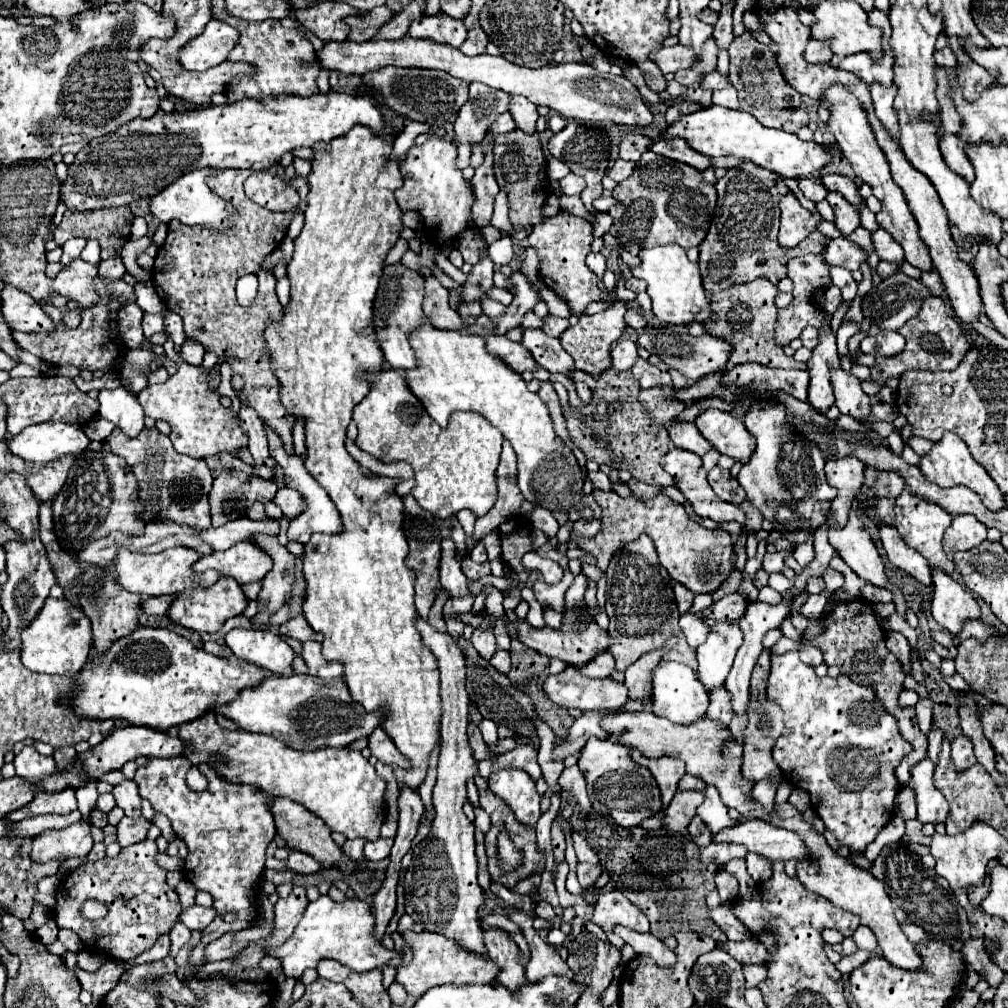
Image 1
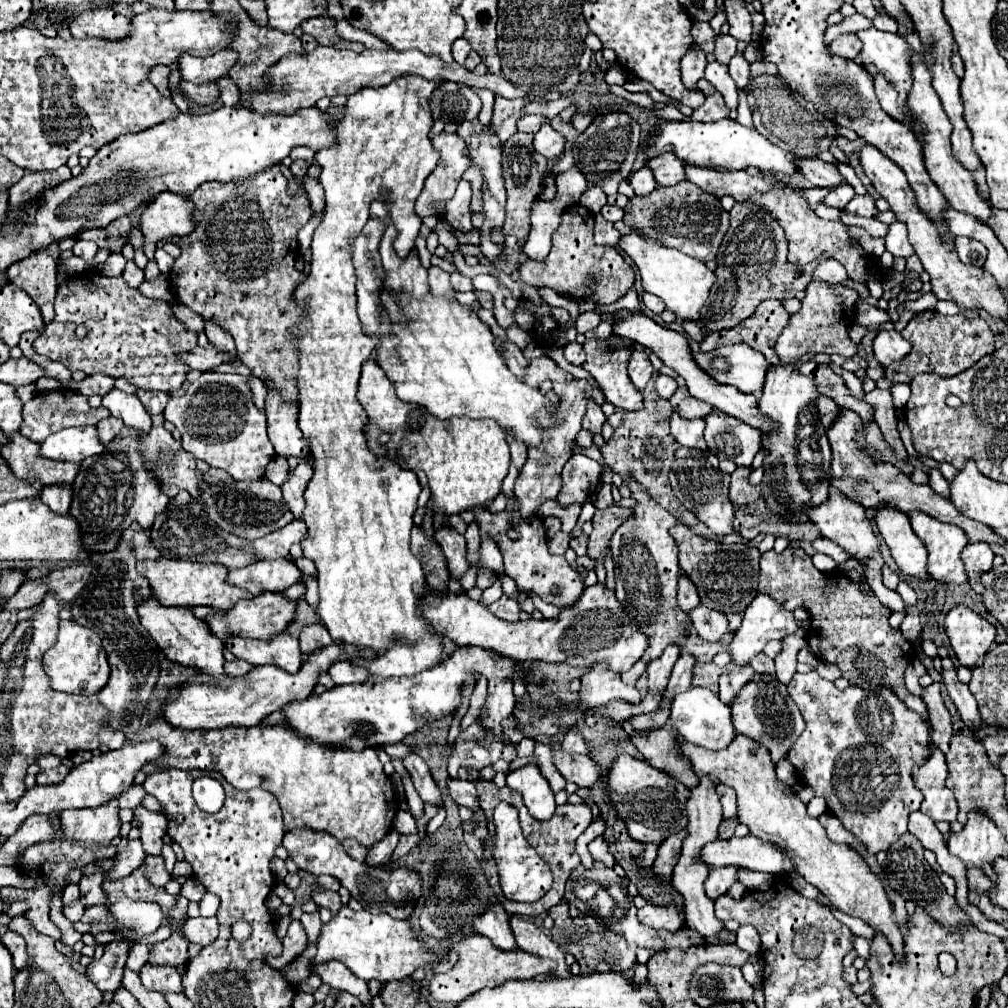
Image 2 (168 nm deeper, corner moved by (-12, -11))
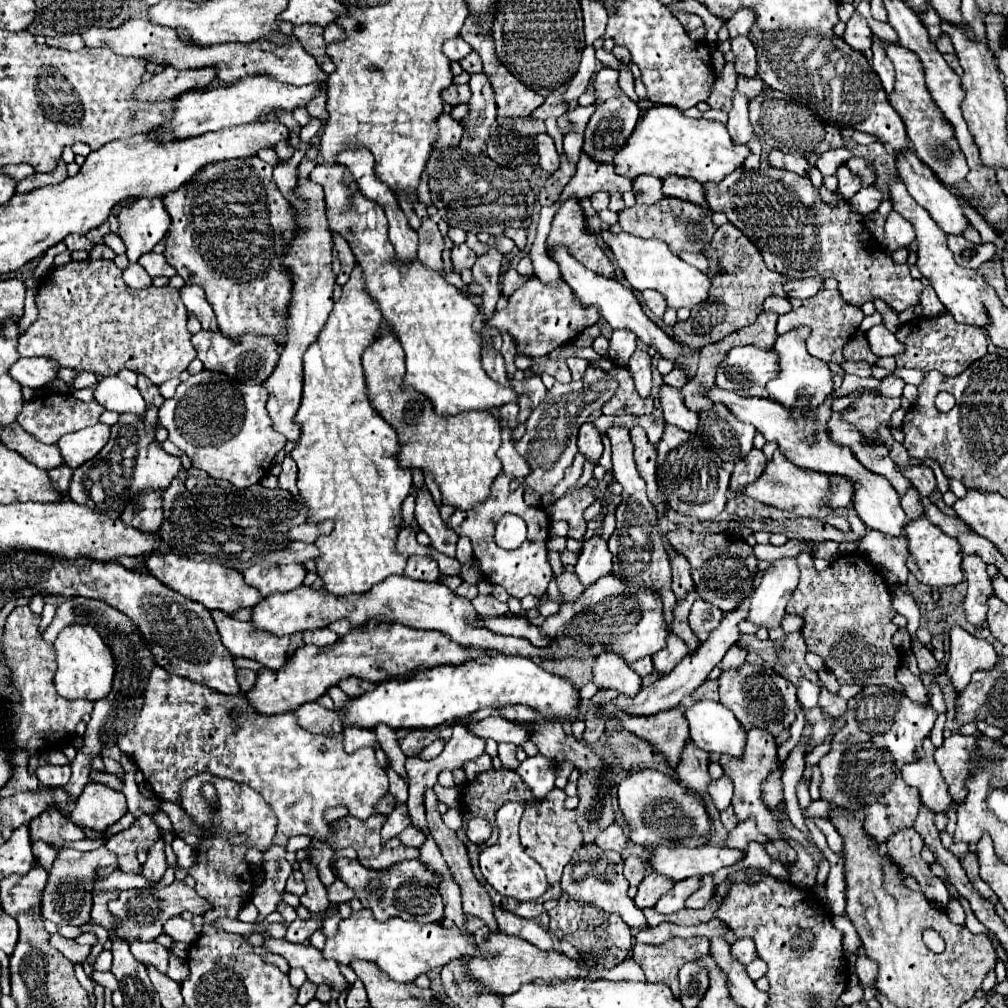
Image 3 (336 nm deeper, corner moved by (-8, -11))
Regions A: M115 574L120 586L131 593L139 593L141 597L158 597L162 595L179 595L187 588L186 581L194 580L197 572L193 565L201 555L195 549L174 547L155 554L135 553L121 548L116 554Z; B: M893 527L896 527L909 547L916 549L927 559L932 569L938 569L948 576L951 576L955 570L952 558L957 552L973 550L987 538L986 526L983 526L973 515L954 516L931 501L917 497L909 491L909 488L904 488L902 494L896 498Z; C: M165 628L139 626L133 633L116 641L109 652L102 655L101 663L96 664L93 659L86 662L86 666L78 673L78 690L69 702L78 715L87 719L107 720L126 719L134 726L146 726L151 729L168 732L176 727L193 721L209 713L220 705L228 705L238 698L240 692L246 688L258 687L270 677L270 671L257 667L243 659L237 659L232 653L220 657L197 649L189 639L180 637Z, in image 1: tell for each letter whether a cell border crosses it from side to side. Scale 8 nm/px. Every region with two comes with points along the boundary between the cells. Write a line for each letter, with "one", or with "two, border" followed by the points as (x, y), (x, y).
A: one
B: two, border (954, 516), (942, 536), (943, 550), (951, 559)
C: one

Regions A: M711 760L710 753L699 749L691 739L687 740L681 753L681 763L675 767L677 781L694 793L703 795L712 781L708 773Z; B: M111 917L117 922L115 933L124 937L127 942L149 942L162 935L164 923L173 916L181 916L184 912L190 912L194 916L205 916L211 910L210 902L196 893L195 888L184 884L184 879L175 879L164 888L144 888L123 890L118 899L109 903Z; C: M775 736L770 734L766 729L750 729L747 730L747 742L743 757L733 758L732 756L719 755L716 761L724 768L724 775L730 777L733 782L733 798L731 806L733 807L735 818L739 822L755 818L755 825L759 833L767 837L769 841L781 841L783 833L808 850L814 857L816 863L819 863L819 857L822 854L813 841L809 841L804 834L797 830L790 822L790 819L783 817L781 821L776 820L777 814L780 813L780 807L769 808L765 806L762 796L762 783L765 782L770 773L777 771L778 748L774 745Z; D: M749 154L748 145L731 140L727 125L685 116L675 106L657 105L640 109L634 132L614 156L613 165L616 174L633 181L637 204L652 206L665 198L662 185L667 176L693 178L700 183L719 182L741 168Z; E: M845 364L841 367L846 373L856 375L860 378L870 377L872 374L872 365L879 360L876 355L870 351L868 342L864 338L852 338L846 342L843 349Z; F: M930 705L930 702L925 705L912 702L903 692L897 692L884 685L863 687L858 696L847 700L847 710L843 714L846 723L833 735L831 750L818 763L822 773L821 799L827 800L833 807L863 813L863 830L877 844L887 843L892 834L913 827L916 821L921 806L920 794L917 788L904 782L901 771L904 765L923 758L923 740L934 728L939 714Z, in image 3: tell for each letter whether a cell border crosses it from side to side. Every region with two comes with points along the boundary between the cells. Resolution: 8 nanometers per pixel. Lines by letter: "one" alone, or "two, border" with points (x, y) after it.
A: one
B: one
C: one
D: two, border (663, 180), (653, 175), (640, 174), (633, 181)
E: two, border (845, 361), (865, 360), (871, 365)
F: one

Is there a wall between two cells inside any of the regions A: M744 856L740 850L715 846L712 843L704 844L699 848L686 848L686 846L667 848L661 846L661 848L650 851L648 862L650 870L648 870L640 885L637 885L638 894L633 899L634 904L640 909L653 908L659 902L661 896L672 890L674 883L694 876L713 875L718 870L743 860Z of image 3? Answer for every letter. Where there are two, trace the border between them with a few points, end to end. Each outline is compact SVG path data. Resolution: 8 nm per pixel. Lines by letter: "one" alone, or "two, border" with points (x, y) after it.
A: two, border (650, 870), (652, 869), (665, 875), (673, 883)

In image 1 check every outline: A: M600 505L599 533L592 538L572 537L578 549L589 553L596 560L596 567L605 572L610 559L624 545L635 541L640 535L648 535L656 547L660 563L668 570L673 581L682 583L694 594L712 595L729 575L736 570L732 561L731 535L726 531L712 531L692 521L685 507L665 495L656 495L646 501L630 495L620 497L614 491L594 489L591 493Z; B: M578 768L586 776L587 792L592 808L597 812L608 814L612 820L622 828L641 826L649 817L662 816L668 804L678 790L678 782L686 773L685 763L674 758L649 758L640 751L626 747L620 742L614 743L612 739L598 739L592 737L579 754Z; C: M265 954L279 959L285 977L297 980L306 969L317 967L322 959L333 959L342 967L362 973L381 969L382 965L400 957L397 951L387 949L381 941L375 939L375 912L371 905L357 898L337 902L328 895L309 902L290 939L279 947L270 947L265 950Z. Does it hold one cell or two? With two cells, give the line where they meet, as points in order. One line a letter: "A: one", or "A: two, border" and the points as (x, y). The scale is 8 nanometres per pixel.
A: one
B: two, border (631, 748), (631, 758), (645, 766), (657, 783), (663, 809)
C: one

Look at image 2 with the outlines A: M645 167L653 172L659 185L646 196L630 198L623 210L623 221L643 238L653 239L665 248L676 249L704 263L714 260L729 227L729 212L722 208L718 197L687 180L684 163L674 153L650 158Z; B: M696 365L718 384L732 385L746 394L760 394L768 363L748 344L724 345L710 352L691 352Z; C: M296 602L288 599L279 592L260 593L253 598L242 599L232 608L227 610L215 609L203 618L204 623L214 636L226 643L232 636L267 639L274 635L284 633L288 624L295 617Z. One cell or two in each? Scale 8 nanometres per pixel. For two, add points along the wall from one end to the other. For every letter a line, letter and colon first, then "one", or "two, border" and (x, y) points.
A: two, border (686, 180), (679, 181), (673, 185), (658, 185)
B: one
C: one

